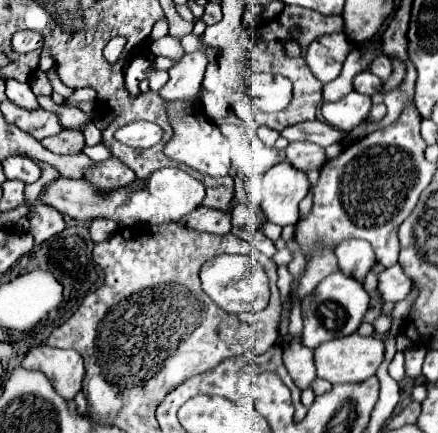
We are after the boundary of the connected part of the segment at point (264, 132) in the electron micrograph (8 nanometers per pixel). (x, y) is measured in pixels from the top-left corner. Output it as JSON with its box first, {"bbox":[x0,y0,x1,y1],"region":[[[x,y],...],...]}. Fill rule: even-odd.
{"bbox":[259,126,279,148],"region":[[[261,126],[261,128],[259,128],[259,138],[263,140],[265,146],[271,148],[271,146],[275,144],[275,140],[279,138],[279,132],[273,130],[273,128],[269,128],[269,126]]]}

